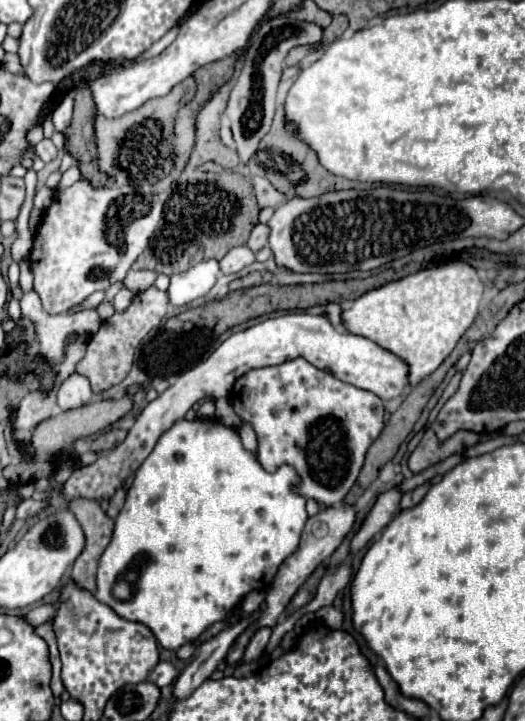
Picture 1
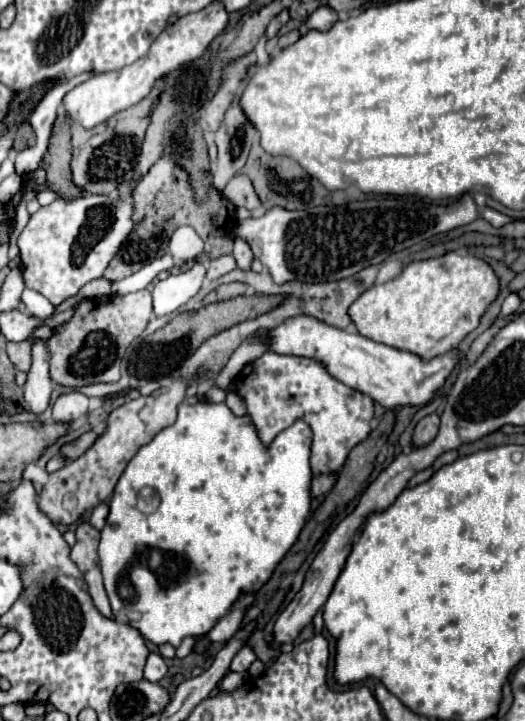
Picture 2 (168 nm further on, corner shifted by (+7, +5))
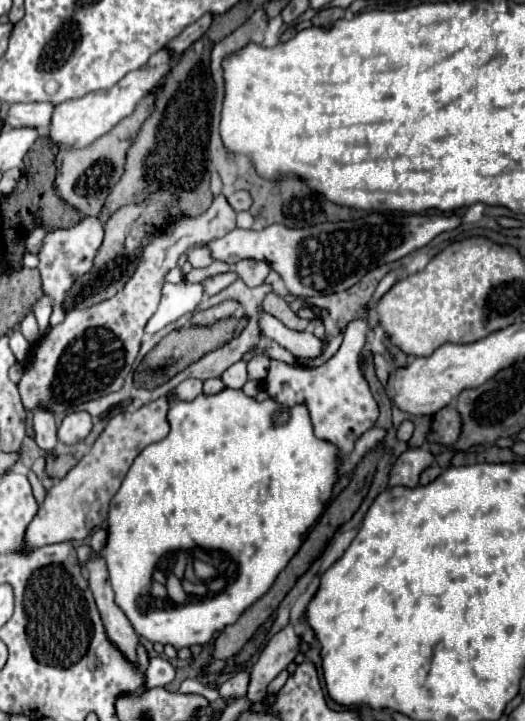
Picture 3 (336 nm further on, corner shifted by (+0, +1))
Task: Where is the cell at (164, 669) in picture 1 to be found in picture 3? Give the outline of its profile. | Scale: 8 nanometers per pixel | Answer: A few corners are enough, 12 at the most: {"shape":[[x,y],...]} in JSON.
{"shape":[[167,659],[149,661],[145,687],[165,687],[175,669]]}

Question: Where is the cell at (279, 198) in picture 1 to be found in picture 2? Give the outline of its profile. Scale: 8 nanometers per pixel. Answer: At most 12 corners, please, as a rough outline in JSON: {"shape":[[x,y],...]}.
{"shape":[[246,175],[232,177],[222,195],[250,211],[260,199]]}

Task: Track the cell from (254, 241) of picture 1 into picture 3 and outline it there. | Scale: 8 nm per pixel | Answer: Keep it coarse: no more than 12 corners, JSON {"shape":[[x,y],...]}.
{"shape":[[241,259],[233,269],[247,283],[259,287],[271,267],[265,261]]}

